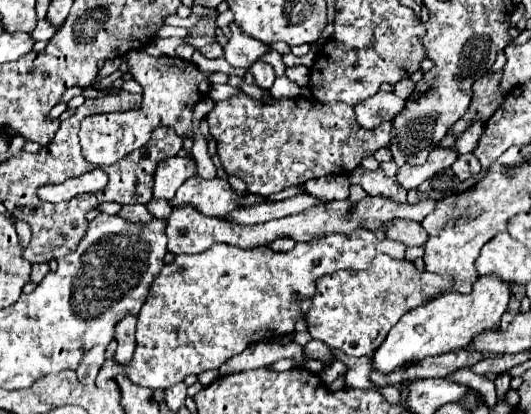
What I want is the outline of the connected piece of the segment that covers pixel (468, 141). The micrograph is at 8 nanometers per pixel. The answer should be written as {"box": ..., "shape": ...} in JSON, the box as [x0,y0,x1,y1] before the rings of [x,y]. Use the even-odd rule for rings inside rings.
{"box":[454,121,484,155],"shape":[[[478,121],[478,123],[474,123],[470,129],[466,129],[466,131],[456,139],[454,149],[456,149],[458,155],[464,155],[464,153],[468,153],[468,151],[472,151],[472,149],[476,147],[476,143],[478,143],[478,139],[480,139],[480,135],[482,135],[482,127],[484,127],[484,121]]]}

